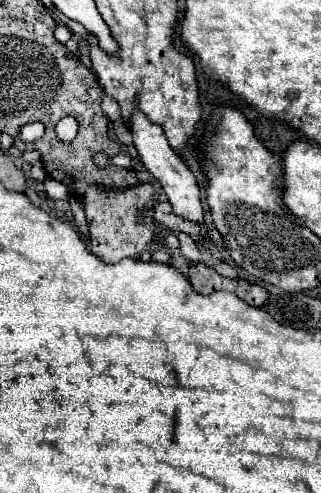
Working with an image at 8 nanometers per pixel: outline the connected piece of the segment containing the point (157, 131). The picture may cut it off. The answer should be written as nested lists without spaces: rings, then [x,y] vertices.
[[[135,109],[133,117],[131,117],[131,133],[133,133],[133,143],[135,143],[135,149],[139,151],[141,155],[141,161],[145,163],[147,171],[151,171],[155,175],[155,179],[161,183],[175,215],[187,219],[187,221],[195,221],[201,225],[201,235],[205,237],[207,235],[207,227],[205,227],[205,221],[203,221],[203,207],[201,207],[201,189],[197,185],[197,179],[195,175],[187,169],[187,165],[181,161],[181,157],[171,149],[165,133],[163,133],[163,127],[161,125],[155,125],[151,123],[139,109]]]

